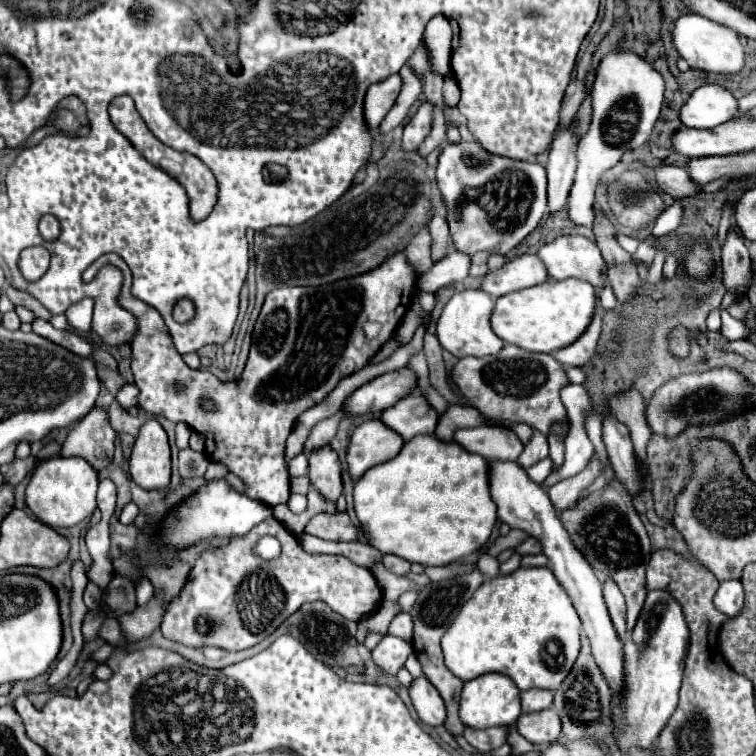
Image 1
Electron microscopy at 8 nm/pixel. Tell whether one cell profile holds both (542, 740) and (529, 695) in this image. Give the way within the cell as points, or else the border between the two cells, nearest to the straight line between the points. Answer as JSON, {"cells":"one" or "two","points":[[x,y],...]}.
{"cells":"two","points":[[521,714],[538,713],[539,711],[547,710],[553,707]]}

